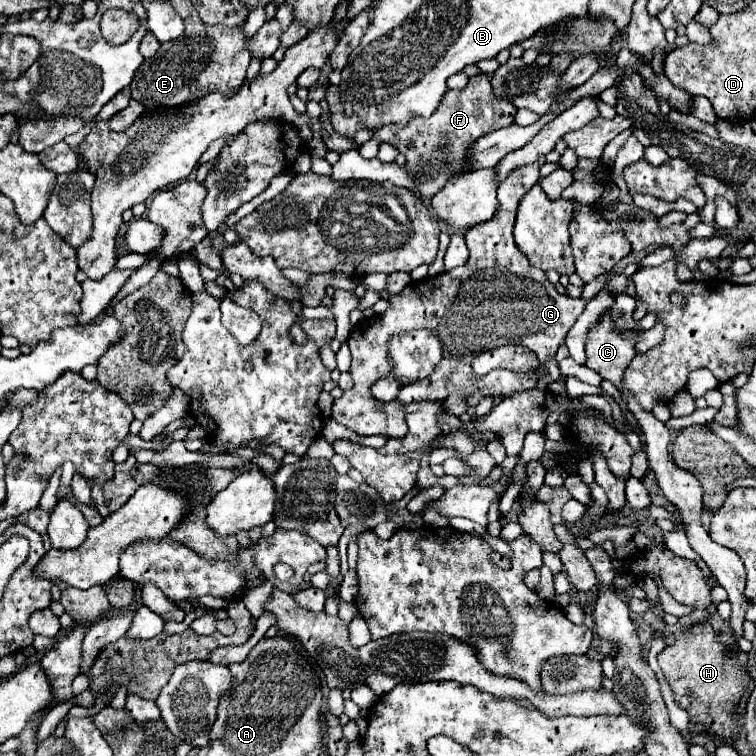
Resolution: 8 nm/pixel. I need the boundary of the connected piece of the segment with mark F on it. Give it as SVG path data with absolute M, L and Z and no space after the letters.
M479 73L475 77L469 77L469 83L461 91L447 91L441 99L441 107L431 117L413 117L405 127L381 127L371 141L363 143L359 153L363 157L375 157L379 145L385 141L393 147L397 147L405 157L407 157L407 167L409 171L423 183L419 193L421 197L433 197L449 177L461 173L461 165L467 157L469 145L491 131L497 131L501 127L509 127L515 119L517 109L513 103L505 99L497 99L493 95L493 85L491 85L491 75Z

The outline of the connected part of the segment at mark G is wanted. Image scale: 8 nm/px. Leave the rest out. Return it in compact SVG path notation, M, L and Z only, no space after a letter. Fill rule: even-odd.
M545 155L531 165L525 165L517 171L511 171L507 179L499 185L499 213L489 221L477 227L469 227L465 231L465 239L469 245L469 259L465 265L445 271L435 277L427 277L423 281L411 281L399 295L393 295L391 307L381 313L357 323L353 333L347 339L351 349L351 375L355 385L349 391L343 391L339 399L333 401L331 417L353 429L359 435L389 435L403 437L407 433L407 425L403 419L401 403L413 403L423 399L445 399L449 393L475 393L483 391L483 395L511 395L513 391L533 389L539 379L545 377L543 365L551 359L559 345L565 341L567 331L575 323L575 319L585 309L585 299L571 299L557 293L555 285L547 279L545 271L533 267L513 239L515 213L521 197L539 181L539 169L545 163ZM483 271L507 271L511 275L479 275ZM413 329L429 329L435 333L443 347L443 359L435 365L433 373L425 379L405 385L397 403L381 405L369 393L371 385L389 375L393 369L393 359L389 355L389 339L401 331ZM503 345L525 345L529 347L537 359L539 369L531 373L513 373L513 371L491 371L483 377L475 375L471 369L471 361L487 349L503 347Z

